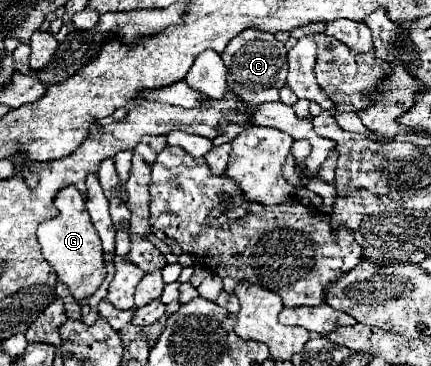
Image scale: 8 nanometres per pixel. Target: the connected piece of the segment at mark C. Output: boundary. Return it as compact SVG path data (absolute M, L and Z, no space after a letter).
M248 29L242 31L238 37L234 37L228 43L228 67L236 67L236 71L228 69L228 89L234 91L242 101L246 101L248 105L260 105L260 103L268 103L268 101L280 101L278 91L280 87L286 83L286 73L288 73L288 63L286 63L286 47L272 35L272 33L264 33L258 29Z

